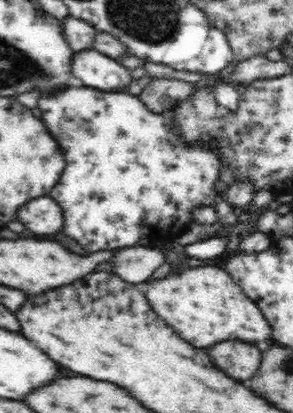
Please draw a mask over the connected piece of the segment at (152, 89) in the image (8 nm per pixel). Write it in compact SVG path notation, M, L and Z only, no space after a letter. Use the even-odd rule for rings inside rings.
M154 78L150 83L142 86L137 96L150 111L158 113L164 111L166 105L176 107L180 101L186 101L194 95L194 82L179 79Z

